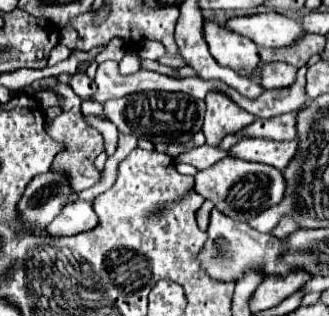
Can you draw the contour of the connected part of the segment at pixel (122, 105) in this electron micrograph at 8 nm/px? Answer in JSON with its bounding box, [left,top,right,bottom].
[105,92,205,144]

